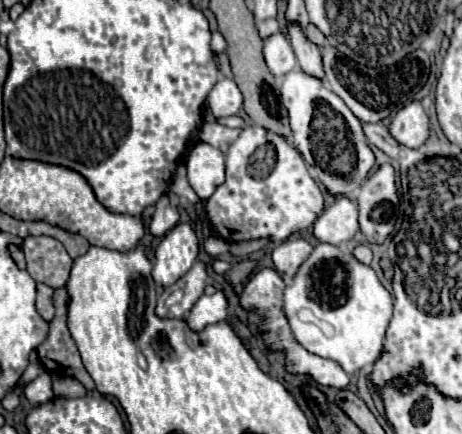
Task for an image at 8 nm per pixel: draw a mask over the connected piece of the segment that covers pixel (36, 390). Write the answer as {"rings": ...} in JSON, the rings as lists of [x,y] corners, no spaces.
{"rings":[[[44,372],[36,380],[32,380],[30,384],[26,384],[24,386],[24,396],[34,406],[52,400],[54,398],[54,392],[52,392],[52,378],[50,378],[50,374]]]}

